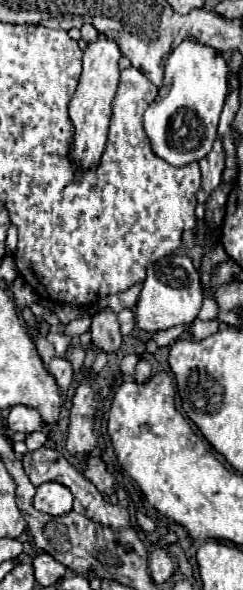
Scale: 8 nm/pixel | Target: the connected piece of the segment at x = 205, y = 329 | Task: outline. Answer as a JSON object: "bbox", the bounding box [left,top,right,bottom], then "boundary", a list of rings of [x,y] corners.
{"bbox":[191,318,221,340],"boundary":[[[197,318],[197,320],[191,322],[191,336],[195,340],[203,340],[203,338],[215,334],[219,330],[219,326],[221,326],[221,322],[217,318],[215,320],[207,320],[207,322],[203,322],[203,320]]]}

